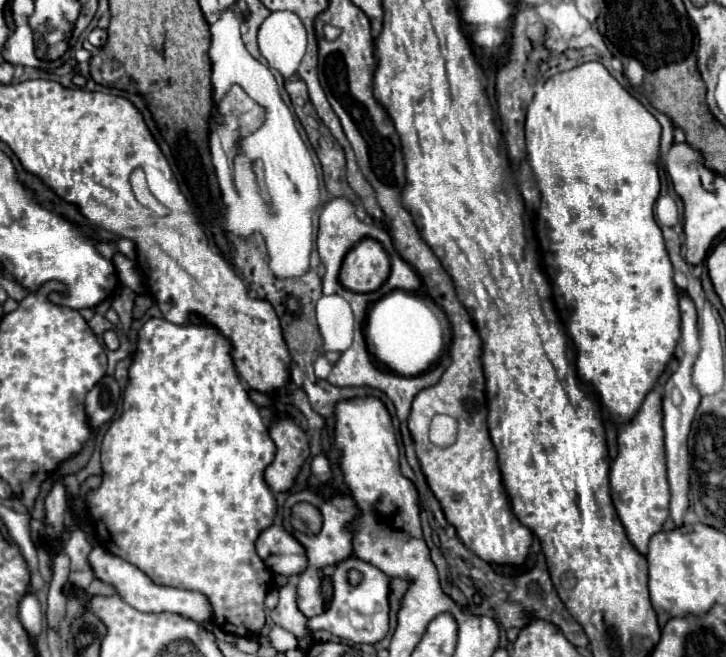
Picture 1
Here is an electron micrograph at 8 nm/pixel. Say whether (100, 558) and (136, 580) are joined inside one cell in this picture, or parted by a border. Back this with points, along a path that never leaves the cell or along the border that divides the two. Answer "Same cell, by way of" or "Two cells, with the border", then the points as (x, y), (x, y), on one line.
Same cell, by way of (114, 567)

